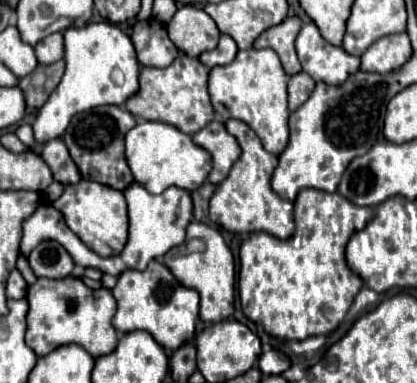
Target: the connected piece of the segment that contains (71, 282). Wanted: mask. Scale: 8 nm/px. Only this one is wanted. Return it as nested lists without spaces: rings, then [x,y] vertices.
[[[65,277],[65,279],[37,279],[35,285],[29,287],[27,293],[29,301],[29,315],[27,315],[27,345],[35,351],[37,357],[43,357],[57,349],[59,345],[77,343],[91,357],[103,357],[103,353],[111,353],[115,349],[119,335],[111,325],[115,315],[115,299],[109,289],[89,289],[79,279]]]

